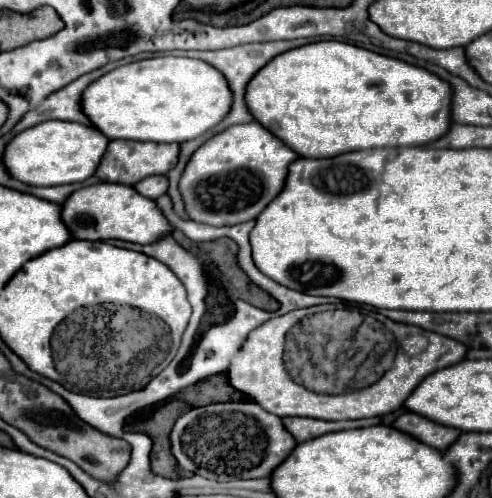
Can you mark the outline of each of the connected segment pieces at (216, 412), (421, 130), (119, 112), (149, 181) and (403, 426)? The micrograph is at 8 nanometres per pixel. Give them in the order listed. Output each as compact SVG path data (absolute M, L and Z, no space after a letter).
M224 402L192 408L176 420L170 440L172 454L184 470L218 482L266 478L296 446L292 434L284 430L282 420L256 402Z
M322 40L322 42L306 44L306 46L300 46L300 48L294 48L294 50L288 50L284 54L280 54L278 58L268 62L268 66L264 66L264 70L260 70L252 78L252 84L248 84L248 88L246 88L246 102L248 102L248 108L250 108L252 116L302 158L334 158L336 154L354 152L354 150L360 150L360 148L424 146L424 144L430 144L436 138L442 138L444 130L448 130L448 126L452 124L452 122L448 122L448 98L452 98L452 90L448 90L448 82L444 82L442 78L436 78L434 74L428 74L428 70L420 70L420 66L406 64L398 58L382 56L382 54L372 52L372 50L358 48L358 46L352 46L352 44L346 44L346 42L336 42L336 40Z
M164 56L132 62L104 74L84 90L82 108L84 114L92 120L92 124L110 140L124 138L180 144L198 138L200 134L224 120L228 110L232 110L232 90L228 90L228 82L224 82L224 78L220 78L220 72L212 70L208 62L200 62L196 58Z
M164 174L148 176L148 178L144 178L142 182L138 182L134 188L136 188L142 196L156 200L158 196L166 194L166 190L168 190L168 178L166 178Z
M404 412L394 422L394 426L398 430L404 430L406 434L412 434L414 438L420 438L420 442L424 442L428 446L434 446L438 450L450 448L452 442L456 442L456 438L462 434L456 428L442 426L442 424L432 422L432 420L420 416L420 414L414 414L414 412Z

